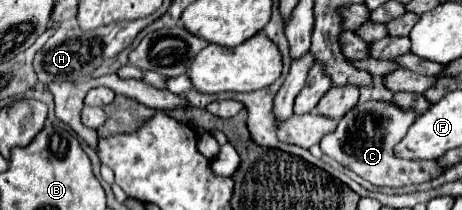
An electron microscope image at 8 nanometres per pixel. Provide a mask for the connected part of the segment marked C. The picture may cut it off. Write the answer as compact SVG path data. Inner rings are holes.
M371 100L371 102L359 104L353 110L349 110L343 116L343 120L339 122L339 126L331 134L327 134L319 142L319 146L321 146L323 154L327 154L329 158L333 158L335 162L349 168L351 172L359 174L361 178L365 178L367 182L371 182L375 186L401 188L407 184L427 182L427 180L433 180L443 174L443 170L437 168L435 160L429 160L429 162L401 160L401 158L395 158L395 154L393 154L393 146L397 144L397 140L401 140L405 136L405 132L409 130L409 126L413 124L415 118L417 118L417 114L413 110L403 112L391 102L385 104L385 102ZM367 118L377 118L377 120L373 120L373 130L369 130L369 136L367 136Z

